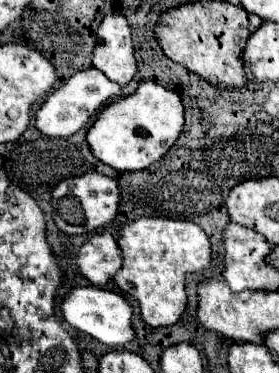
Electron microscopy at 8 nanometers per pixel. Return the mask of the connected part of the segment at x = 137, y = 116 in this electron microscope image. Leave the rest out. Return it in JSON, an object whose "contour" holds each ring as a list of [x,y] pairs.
{"contour":[[[142,82],[134,94],[112,102],[98,114],[96,122],[86,132],[86,142],[102,164],[120,172],[132,172],[144,170],[160,160],[178,138],[182,126],[184,106],[178,92],[166,90],[156,82]]]}

